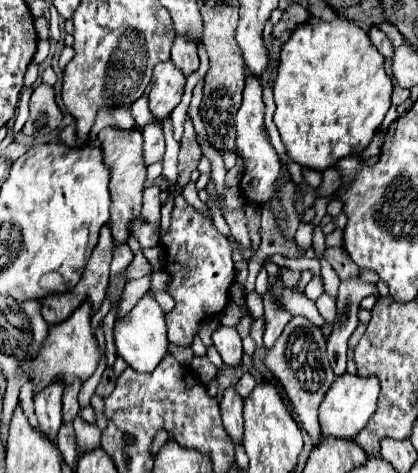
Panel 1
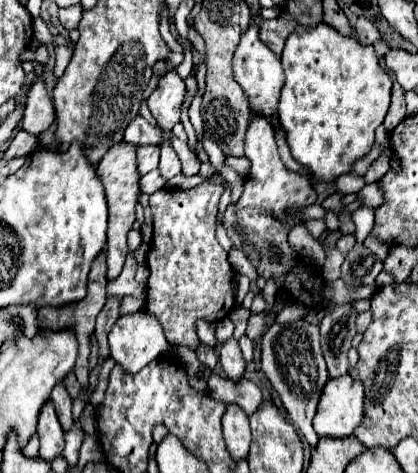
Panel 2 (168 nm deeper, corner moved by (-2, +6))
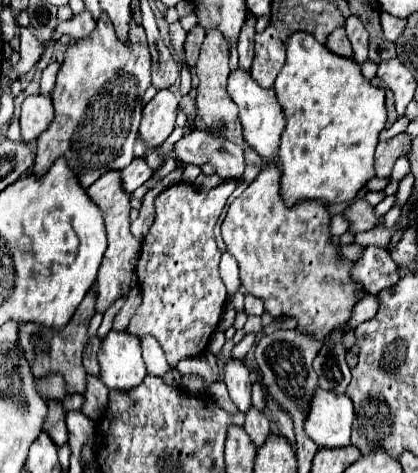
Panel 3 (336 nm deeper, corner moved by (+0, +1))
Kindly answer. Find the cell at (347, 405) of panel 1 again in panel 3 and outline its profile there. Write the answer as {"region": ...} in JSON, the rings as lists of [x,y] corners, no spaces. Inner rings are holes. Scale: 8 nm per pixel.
{"region":[[[318,389],[304,429],[318,447],[348,447],[354,421],[352,399],[344,393]]]}

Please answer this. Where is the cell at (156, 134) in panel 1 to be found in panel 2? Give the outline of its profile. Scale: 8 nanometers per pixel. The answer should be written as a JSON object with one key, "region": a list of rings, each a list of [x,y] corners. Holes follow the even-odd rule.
{"region":[[[140,146],[136,148],[136,162],[138,162],[138,174],[144,176],[150,170],[158,168],[160,162],[160,148],[156,146]]]}

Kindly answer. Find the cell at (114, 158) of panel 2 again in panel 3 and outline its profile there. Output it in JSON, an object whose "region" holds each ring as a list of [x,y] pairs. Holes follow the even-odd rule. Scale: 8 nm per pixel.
{"region":[[[106,171],[96,183],[92,183],[92,187],[88,189],[88,195],[104,213],[104,223],[106,223],[106,231],[108,231],[108,249],[102,259],[96,287],[94,287],[94,291],[98,295],[96,311],[104,313],[120,295],[124,295],[128,289],[132,289],[136,285],[134,267],[140,257],[140,241],[130,233],[130,209],[132,207],[130,207],[130,195],[122,187],[120,171]]]}

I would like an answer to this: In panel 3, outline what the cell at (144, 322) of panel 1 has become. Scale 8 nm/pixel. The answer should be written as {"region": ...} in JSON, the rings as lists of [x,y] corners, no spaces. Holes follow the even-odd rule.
{"region":[[[110,331],[98,351],[100,379],[108,389],[132,389],[146,377],[140,337],[128,331]]]}

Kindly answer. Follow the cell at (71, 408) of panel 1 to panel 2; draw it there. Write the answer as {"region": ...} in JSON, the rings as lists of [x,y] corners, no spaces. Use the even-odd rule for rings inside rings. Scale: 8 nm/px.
{"region":[[[56,384],[56,386],[54,386],[50,400],[52,400],[54,408],[56,408],[56,416],[58,416],[58,420],[60,420],[62,430],[68,432],[70,426],[74,424],[74,420],[72,420],[72,412],[70,412],[70,408],[72,408],[72,398],[68,396],[64,384]]]}

